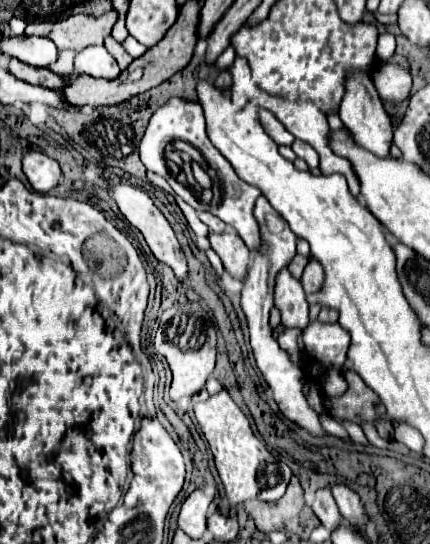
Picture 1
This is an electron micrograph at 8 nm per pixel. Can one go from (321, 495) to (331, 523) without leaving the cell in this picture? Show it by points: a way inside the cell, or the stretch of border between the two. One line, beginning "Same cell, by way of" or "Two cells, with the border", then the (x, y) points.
Same cell, by way of (331, 514)

